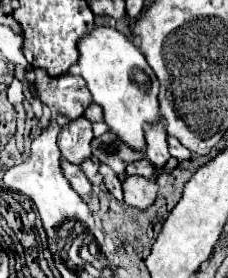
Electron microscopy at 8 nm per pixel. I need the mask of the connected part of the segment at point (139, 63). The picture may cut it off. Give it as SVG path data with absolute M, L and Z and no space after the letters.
M102 24L96 26L88 36L84 36L78 48L80 76L86 80L94 102L102 106L104 124L108 126L108 132L112 132L126 146L134 148L134 152L144 152L144 126L158 124L162 120L158 108L160 84L144 54L122 32Z

